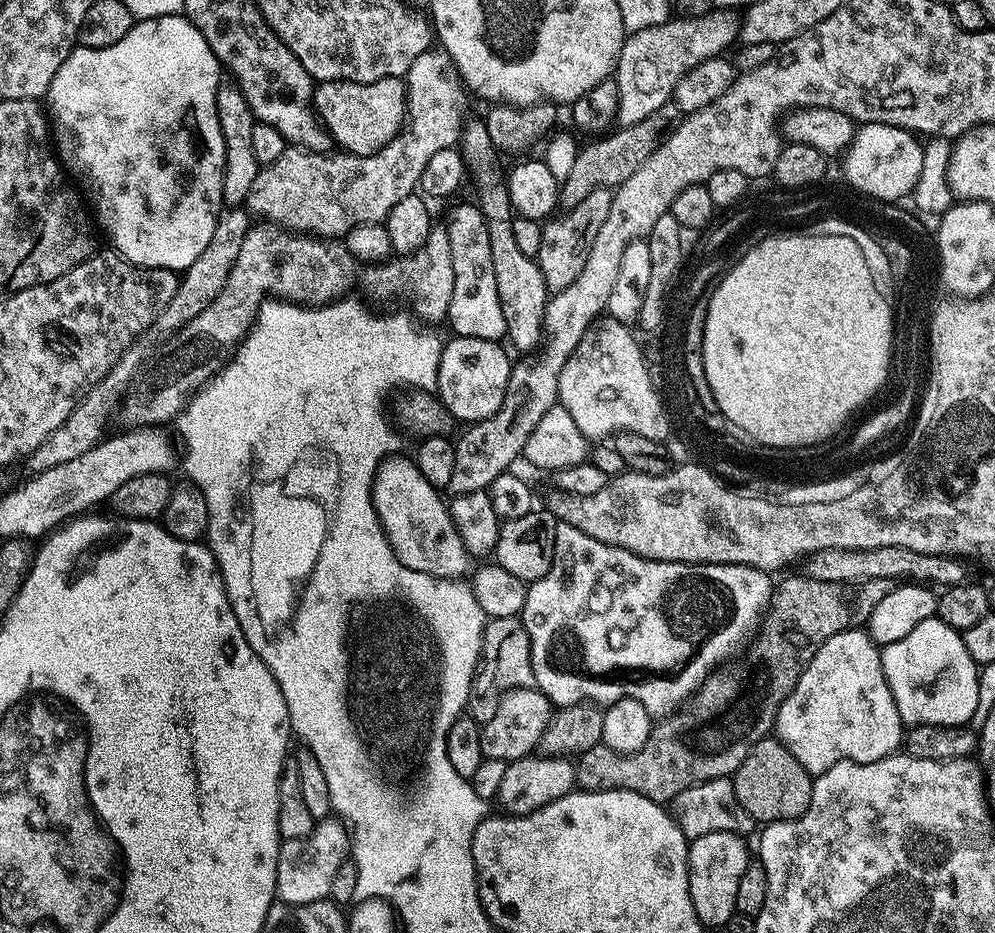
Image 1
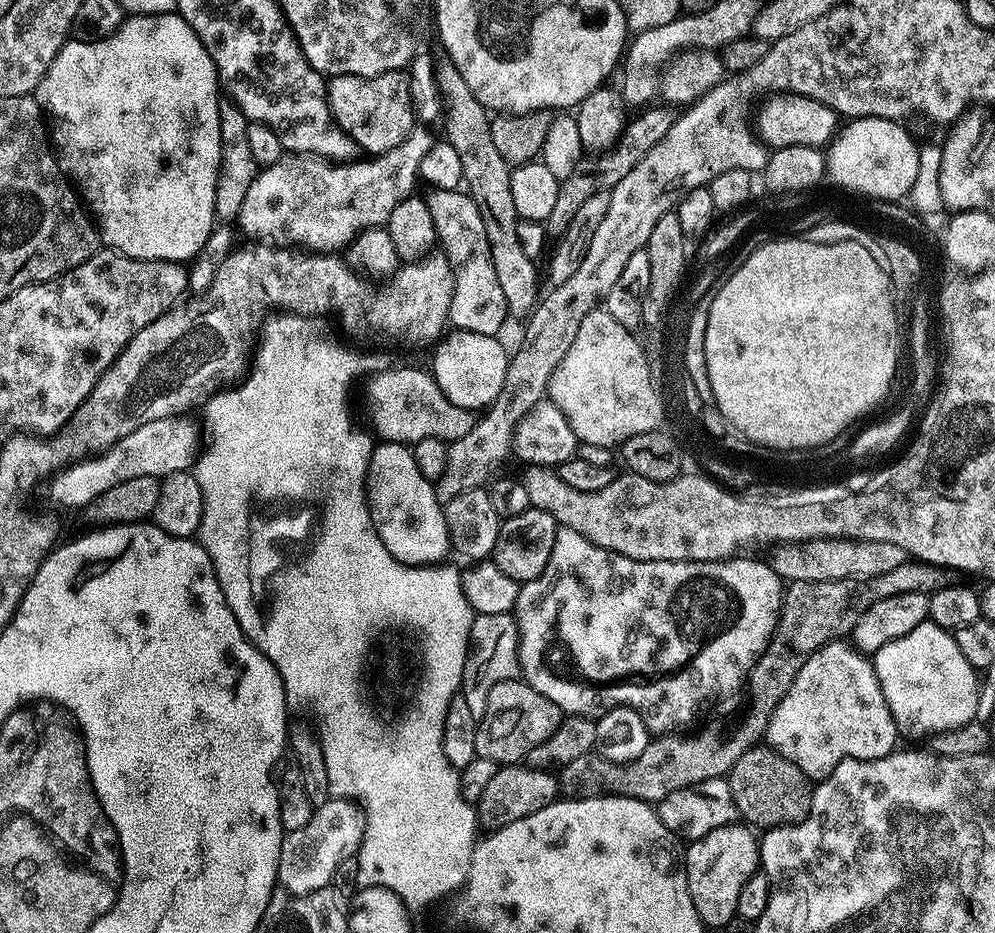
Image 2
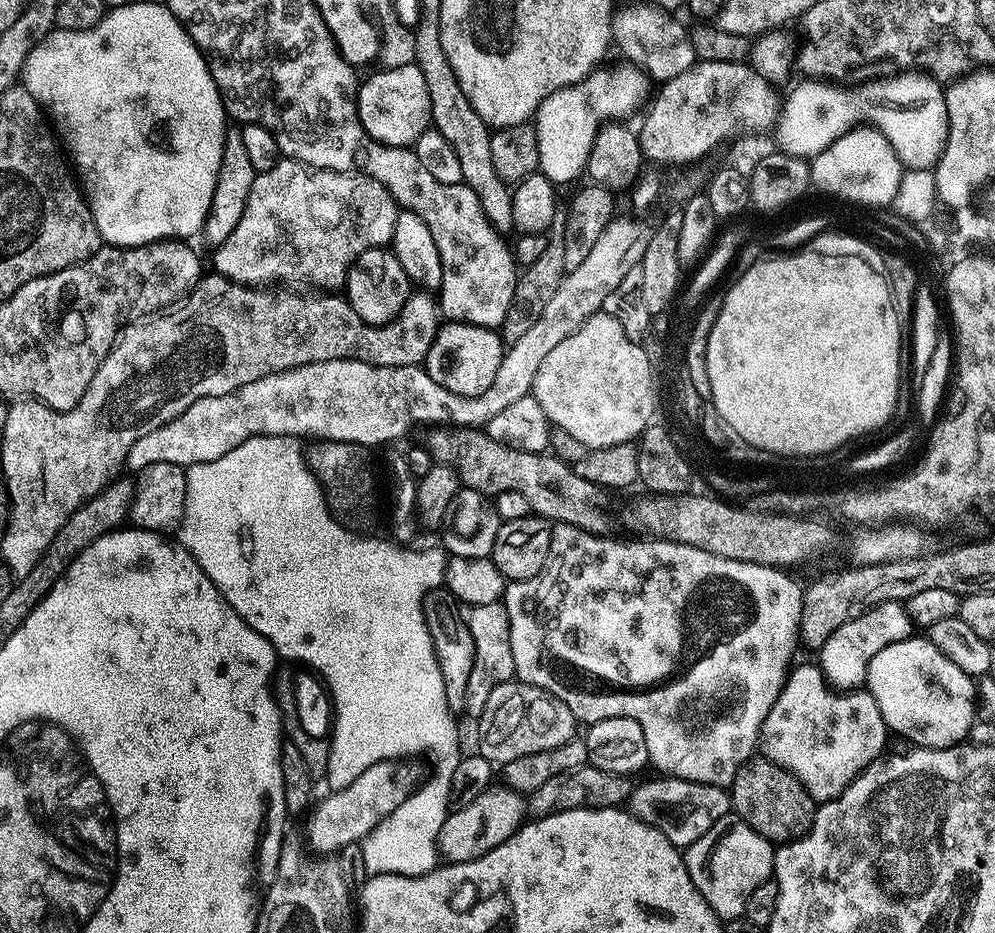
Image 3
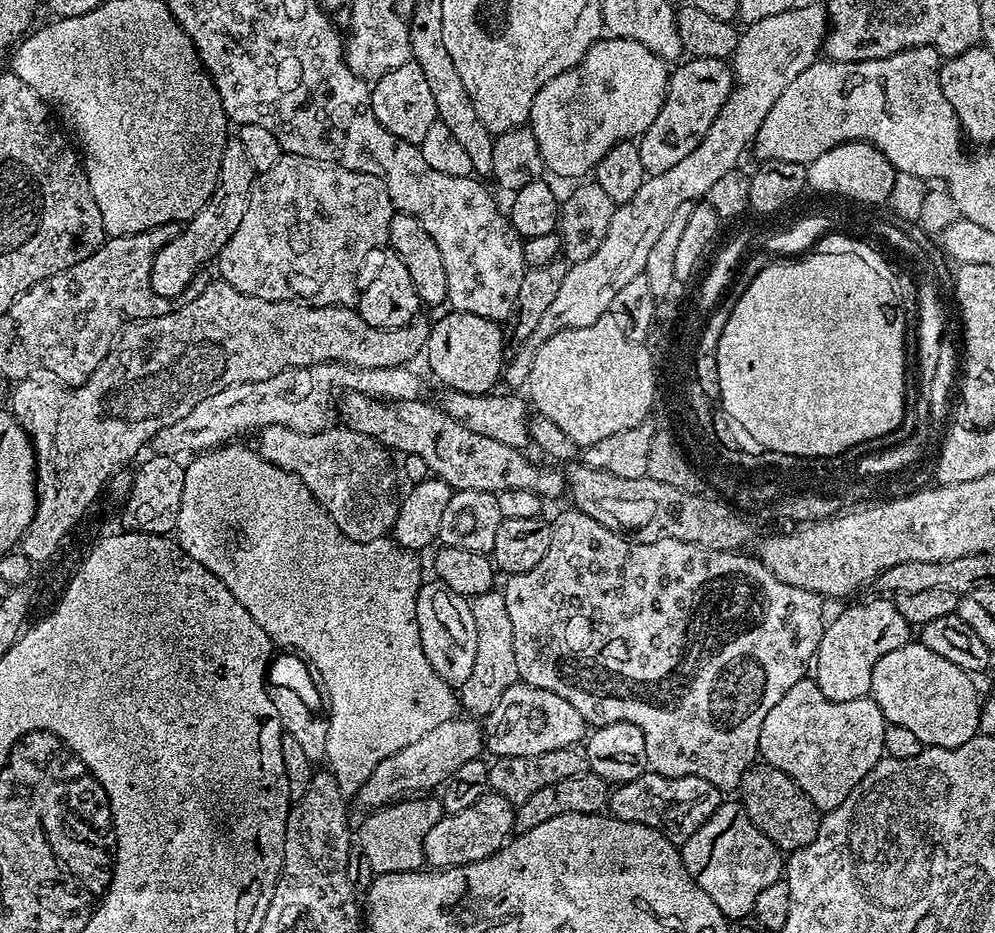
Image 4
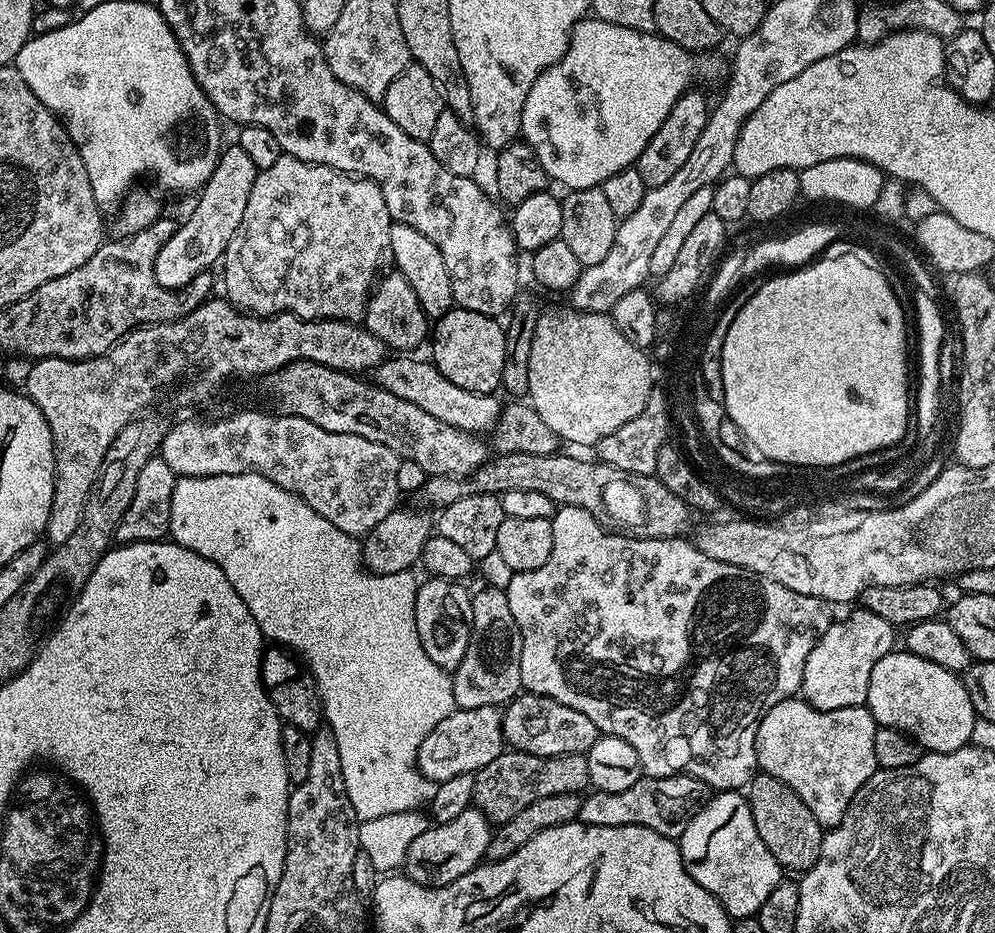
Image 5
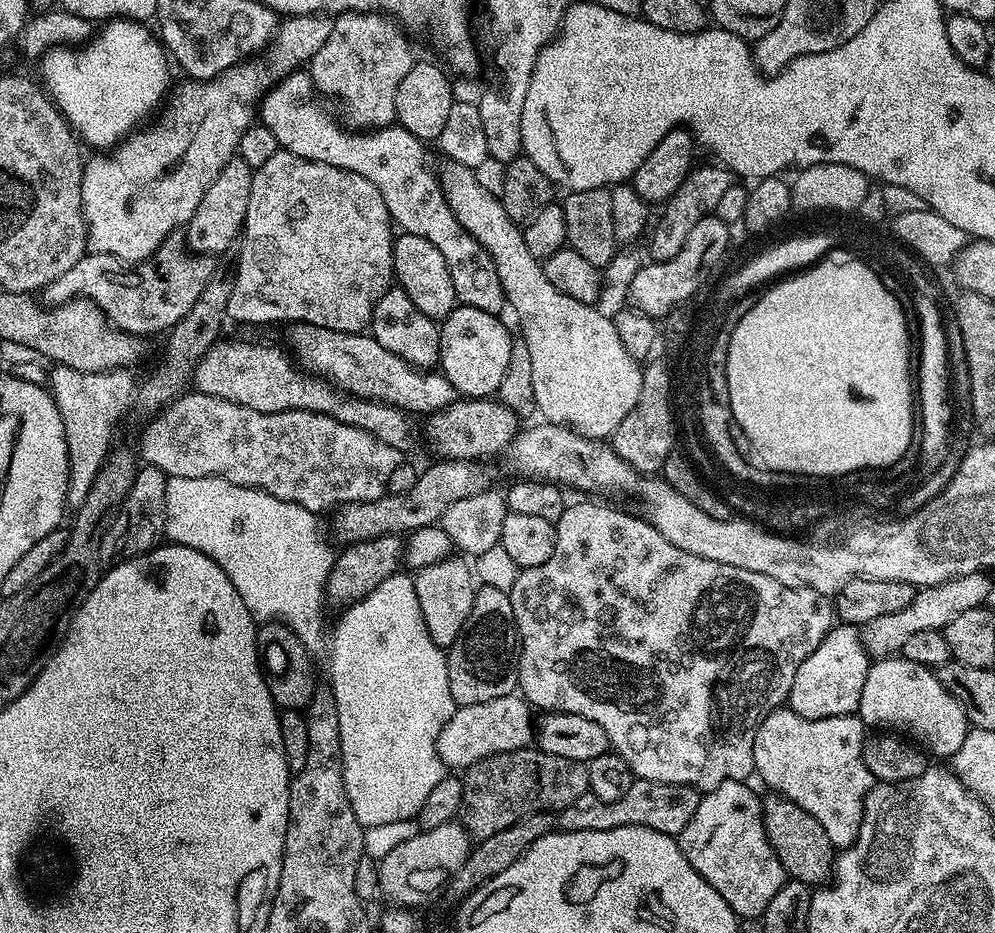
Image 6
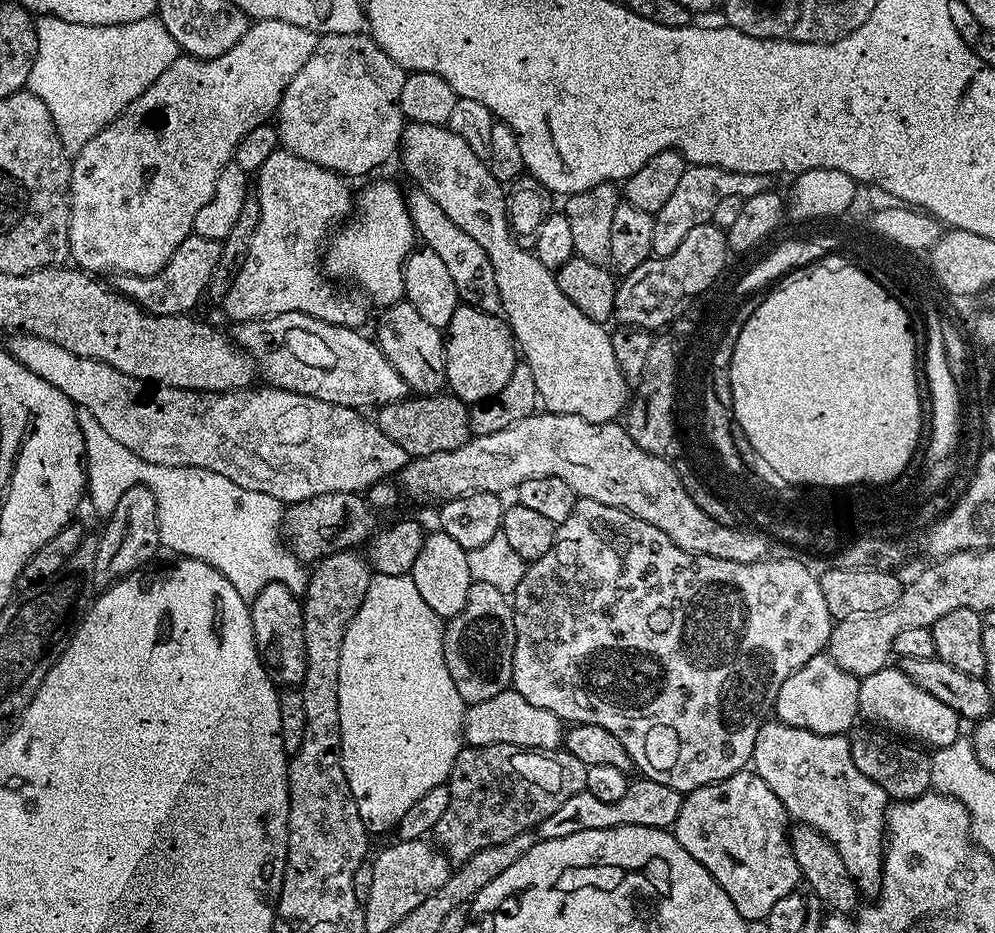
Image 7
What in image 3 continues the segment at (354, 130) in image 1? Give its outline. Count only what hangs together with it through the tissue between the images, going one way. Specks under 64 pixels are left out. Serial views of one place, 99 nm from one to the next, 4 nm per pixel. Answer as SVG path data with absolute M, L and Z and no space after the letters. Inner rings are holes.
M417 64L397 68L381 67L380 72L359 81L356 89L356 113L364 132L386 146L407 148L415 145L432 123L430 94L426 91L426 78Z

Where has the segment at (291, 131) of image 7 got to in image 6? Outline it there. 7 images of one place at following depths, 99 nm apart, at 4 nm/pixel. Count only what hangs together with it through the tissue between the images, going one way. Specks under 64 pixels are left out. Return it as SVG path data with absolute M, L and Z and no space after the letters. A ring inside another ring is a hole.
M342 12L333 19L330 38L322 42L322 50L310 61L312 84L321 97L333 96L344 103L348 111L347 123L356 130L387 128L396 124L396 95L398 82L410 74L414 63L412 48L405 29L391 16L383 12Z

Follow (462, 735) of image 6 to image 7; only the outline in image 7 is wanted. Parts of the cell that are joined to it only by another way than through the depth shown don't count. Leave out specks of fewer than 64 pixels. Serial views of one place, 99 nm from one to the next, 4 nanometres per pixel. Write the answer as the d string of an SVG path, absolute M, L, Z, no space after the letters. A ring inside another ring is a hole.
M514 690L494 694L486 702L471 705L464 714L463 739L471 747L513 744L519 748L534 748L542 752L559 749L566 735L565 721L559 720L550 710L534 706Z

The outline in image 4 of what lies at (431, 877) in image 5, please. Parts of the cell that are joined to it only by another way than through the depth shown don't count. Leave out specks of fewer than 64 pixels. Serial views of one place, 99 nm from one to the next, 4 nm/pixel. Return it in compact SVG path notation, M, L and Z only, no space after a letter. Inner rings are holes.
M490 790L478 798L478 802L466 806L466 810L449 812L434 822L430 834L426 834L424 864L432 870L443 870L478 862L503 848L513 835L515 826L516 814L512 803Z

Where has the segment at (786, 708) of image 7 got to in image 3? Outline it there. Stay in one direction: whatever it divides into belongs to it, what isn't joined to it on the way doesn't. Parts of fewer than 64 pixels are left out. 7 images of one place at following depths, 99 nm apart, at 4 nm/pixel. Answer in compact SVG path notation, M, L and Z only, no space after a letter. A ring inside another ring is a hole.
M899 600L875 604L857 616L850 617L845 624L838 626L830 638L818 650L818 666L837 689L856 690L867 681L868 667L874 654L894 642L902 642L913 635L914 625L908 616L907 607Z

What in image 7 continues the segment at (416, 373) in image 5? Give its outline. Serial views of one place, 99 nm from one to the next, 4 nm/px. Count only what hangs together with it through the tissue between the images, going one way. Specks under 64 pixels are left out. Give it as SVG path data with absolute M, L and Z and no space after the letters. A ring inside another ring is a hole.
M291 312L290 314L278 314L277 316L270 316L267 318L261 318L258 320L242 320L235 325L236 336L234 335L234 343L236 347L241 348L245 354L253 360L258 369L261 377L265 376L267 383L274 388L281 388L282 390L290 390L291 392L297 392L303 396L309 396L310 398L318 398L322 402L330 402L331 404L337 404L338 406L346 406L347 408L355 408L357 410L375 410L389 404L390 402L398 402L405 399L409 395L406 382L402 380L402 374L398 374L398 370L394 370L394 366L390 366L390 362L386 358L386 354L382 354L380 345L376 343L375 339L369 338L368 340L363 335L363 331L355 328L343 328L341 324L327 324L322 322L318 318L313 316L307 316L305 312Z

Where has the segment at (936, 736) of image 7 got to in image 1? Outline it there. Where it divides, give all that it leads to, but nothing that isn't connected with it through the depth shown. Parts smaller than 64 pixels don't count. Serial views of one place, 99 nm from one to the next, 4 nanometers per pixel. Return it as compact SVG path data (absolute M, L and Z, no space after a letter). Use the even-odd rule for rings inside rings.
M939 618L918 622L906 638L883 645L880 657L884 677L905 725L964 726L978 710L978 665L970 658L963 635Z

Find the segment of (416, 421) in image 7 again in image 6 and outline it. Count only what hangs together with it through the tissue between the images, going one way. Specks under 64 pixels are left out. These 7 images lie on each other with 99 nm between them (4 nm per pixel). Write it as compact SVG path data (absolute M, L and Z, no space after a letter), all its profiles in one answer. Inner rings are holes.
M458 398L450 406L427 413L424 436L437 453L446 460L478 460L503 453L508 444L521 431L522 420L514 410L496 398Z

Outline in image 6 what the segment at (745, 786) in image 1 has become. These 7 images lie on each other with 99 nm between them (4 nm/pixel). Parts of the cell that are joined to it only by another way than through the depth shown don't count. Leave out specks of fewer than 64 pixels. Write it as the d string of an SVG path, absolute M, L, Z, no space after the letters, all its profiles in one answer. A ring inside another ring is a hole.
M765 795L762 800L764 810L764 829L766 838L778 854L778 862L782 862L785 873L791 879L809 886L820 886L831 877L834 867L834 849L830 838L826 838L826 830L818 823L814 814L806 814L802 806L790 802L785 796Z

